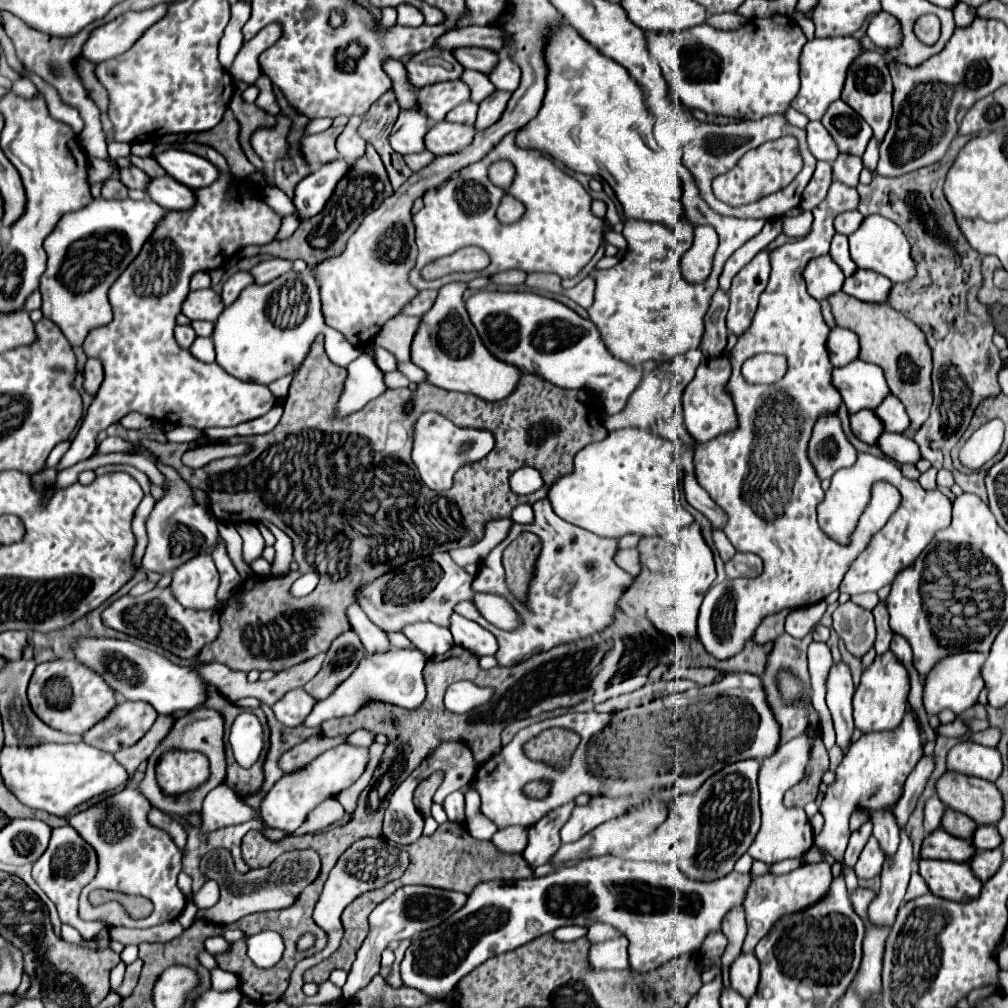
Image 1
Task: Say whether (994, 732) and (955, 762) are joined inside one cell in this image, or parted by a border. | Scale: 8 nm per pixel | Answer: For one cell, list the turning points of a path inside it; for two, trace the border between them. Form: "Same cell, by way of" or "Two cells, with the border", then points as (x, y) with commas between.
Two cells, with the border (968, 739), (976, 743), (981, 743), (982, 745), (987, 745), (988, 747), (997, 747)

